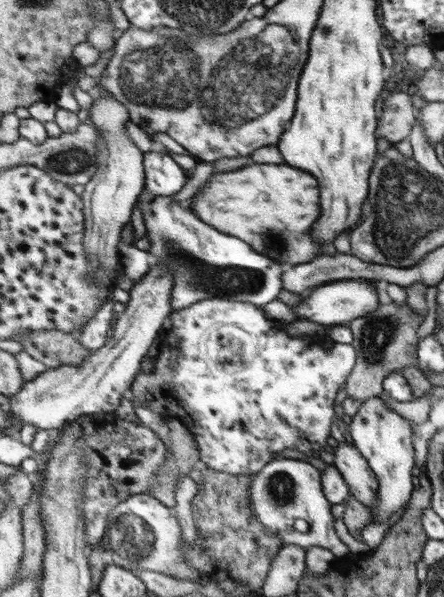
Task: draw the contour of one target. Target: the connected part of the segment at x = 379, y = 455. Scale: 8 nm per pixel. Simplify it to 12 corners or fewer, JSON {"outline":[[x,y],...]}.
{"outline":[[363,401],[351,439],[379,478],[371,524],[388,524],[413,491],[411,421]]}

